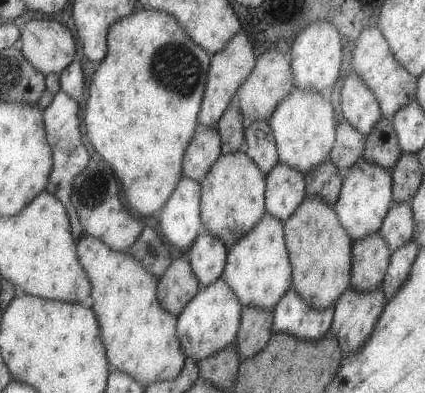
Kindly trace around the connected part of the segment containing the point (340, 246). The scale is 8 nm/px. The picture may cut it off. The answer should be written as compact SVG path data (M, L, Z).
M306 196L294 214L286 219L284 234L292 265L293 287L314 308L335 305L337 298L352 285L353 239L339 221L334 206L321 196Z

